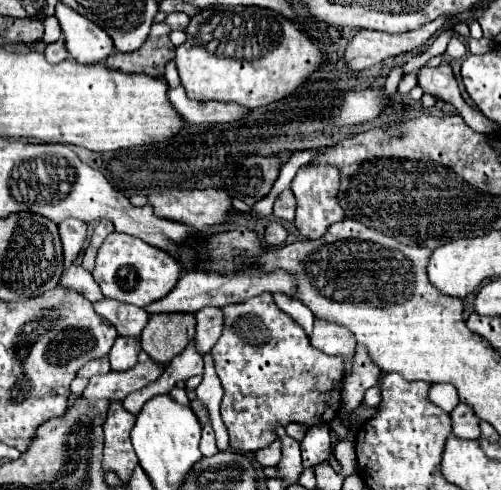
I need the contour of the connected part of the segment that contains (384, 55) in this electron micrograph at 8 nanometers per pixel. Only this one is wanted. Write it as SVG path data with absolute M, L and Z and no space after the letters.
M440 16L416 32L404 32L404 34L384 34L384 32L370 32L370 30L358 30L354 38L348 42L344 52L344 64L352 72L362 72L370 66L376 66L388 58L396 58L404 52L418 50L426 46L432 36L446 26L452 20L452 16Z

